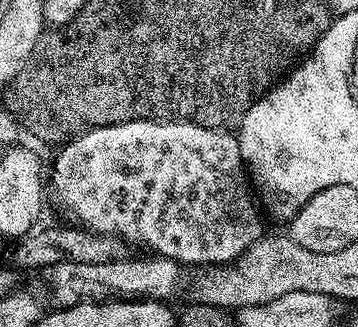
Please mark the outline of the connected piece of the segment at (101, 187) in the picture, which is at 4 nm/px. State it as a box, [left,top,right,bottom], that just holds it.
[51,119,265,266]

